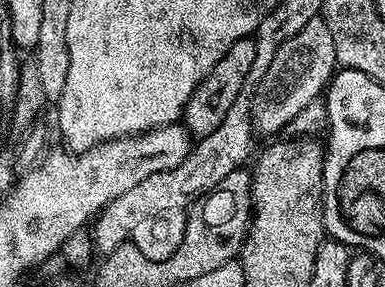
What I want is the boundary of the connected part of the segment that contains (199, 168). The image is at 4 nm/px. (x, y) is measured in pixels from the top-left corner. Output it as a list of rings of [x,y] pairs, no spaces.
[[[244,88],[236,103],[232,103],[232,111],[224,115],[224,123],[220,123],[212,135],[201,138],[191,148],[184,163],[174,169],[160,171],[158,175],[148,175],[144,183],[136,183],[136,187],[124,191],[120,199],[112,199],[112,203],[102,208],[92,222],[93,248],[105,255],[116,251],[116,247],[133,243],[147,261],[163,261],[177,253],[184,239],[188,210],[203,195],[217,189],[221,181],[232,175],[232,171],[243,168],[247,164],[245,161],[251,160],[255,152],[254,137],[256,130],[252,120],[252,93],[249,88]]]

